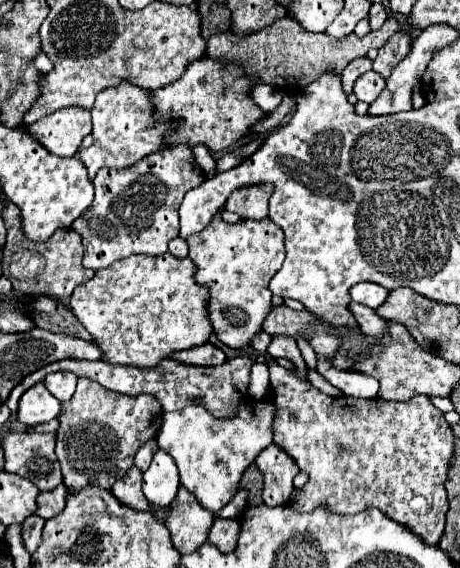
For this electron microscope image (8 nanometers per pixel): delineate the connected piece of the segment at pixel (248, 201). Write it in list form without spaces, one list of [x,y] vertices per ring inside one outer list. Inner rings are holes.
[[[272,185],[242,187],[230,195],[224,209],[240,215],[240,219],[264,219],[268,217],[270,195],[272,195]]]

